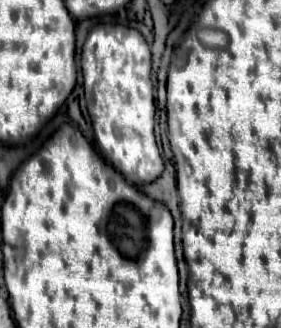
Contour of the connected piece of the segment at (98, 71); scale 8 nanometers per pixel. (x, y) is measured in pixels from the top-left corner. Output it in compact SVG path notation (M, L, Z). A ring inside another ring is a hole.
M96 25L90 31L82 49L82 75L86 105L94 127L94 143L100 149L104 161L116 167L116 171L120 171L120 175L124 175L124 179L128 179L136 187L156 181L164 171L164 159L158 151L154 137L156 105L150 71L152 71L150 47L136 29L128 29L124 25Z

